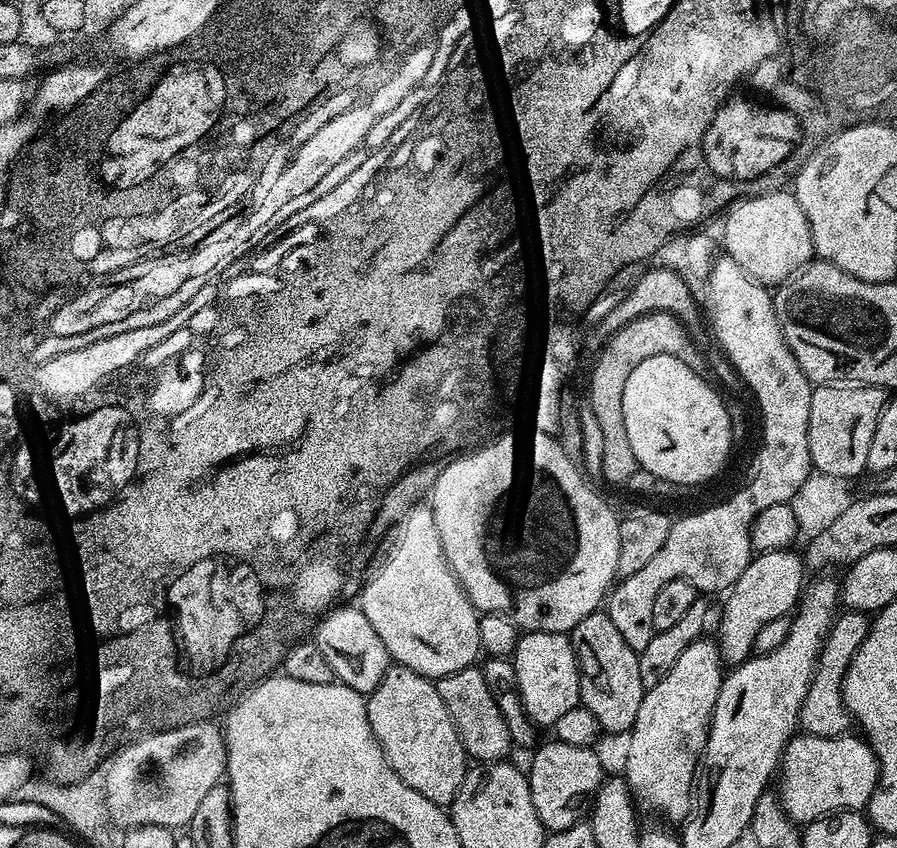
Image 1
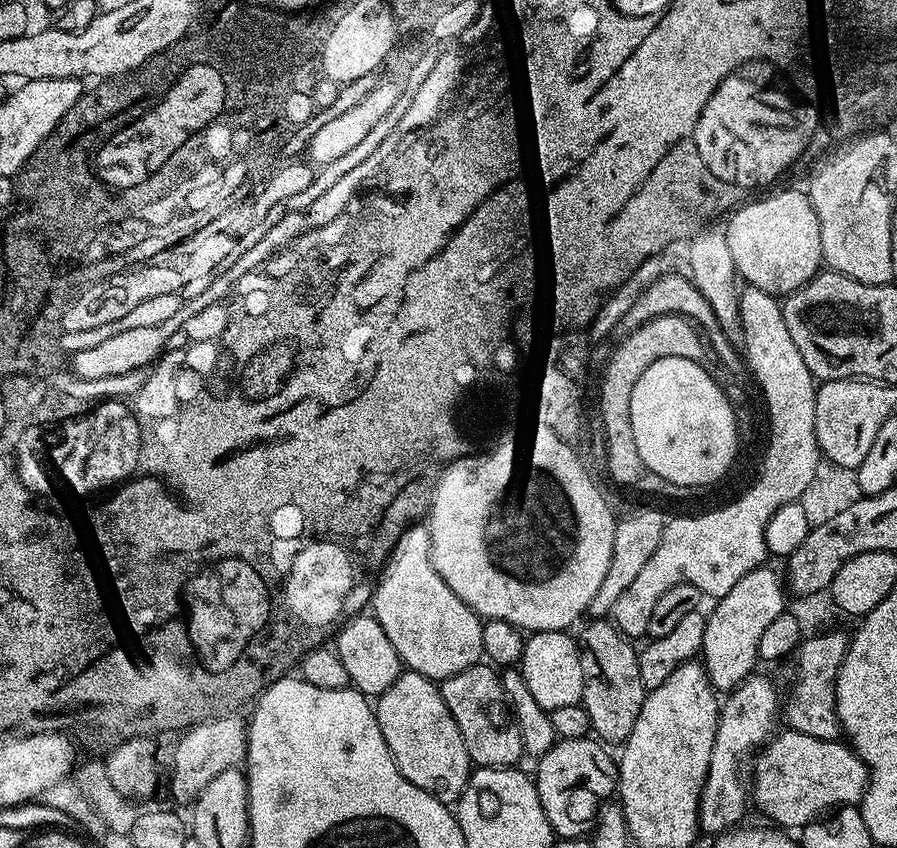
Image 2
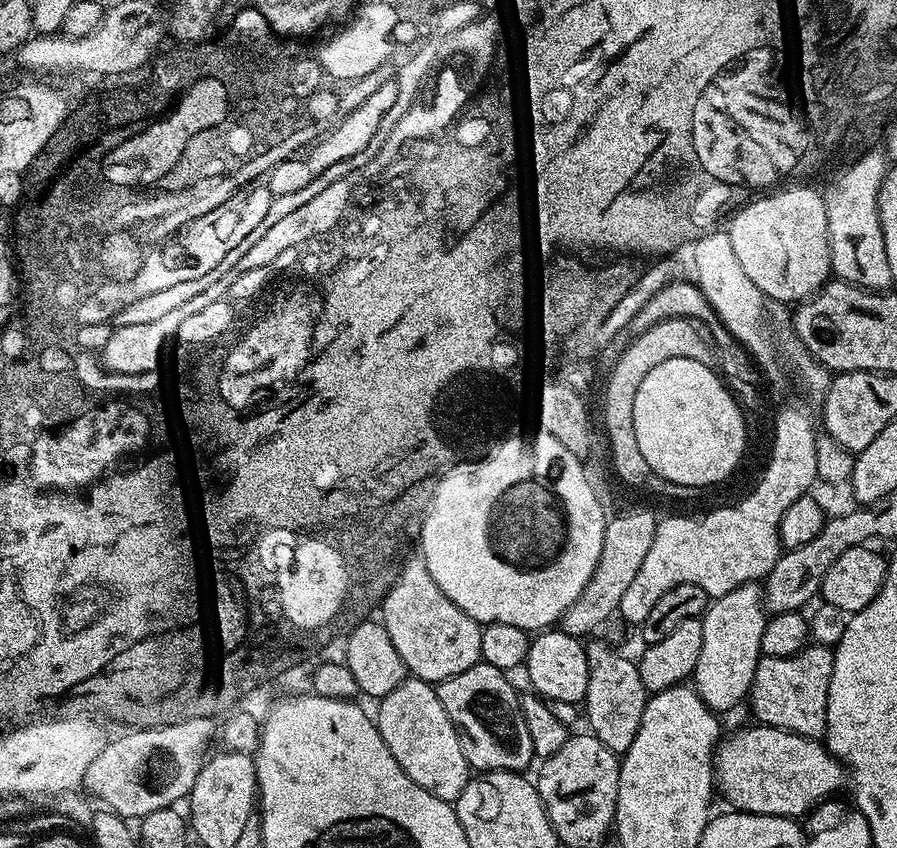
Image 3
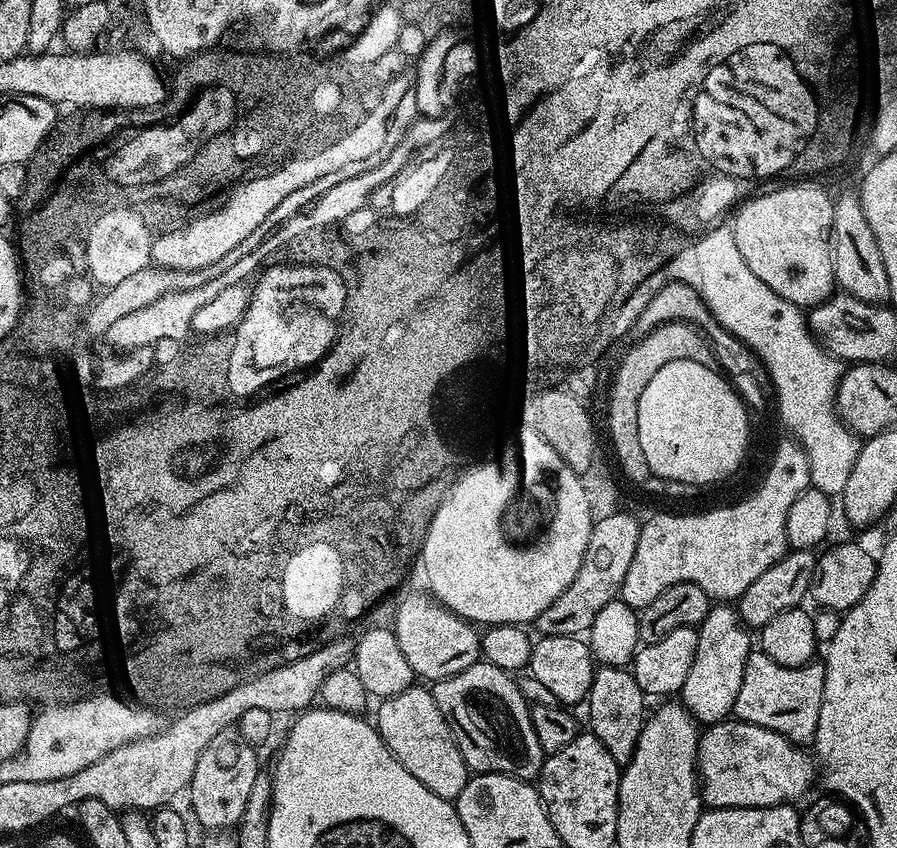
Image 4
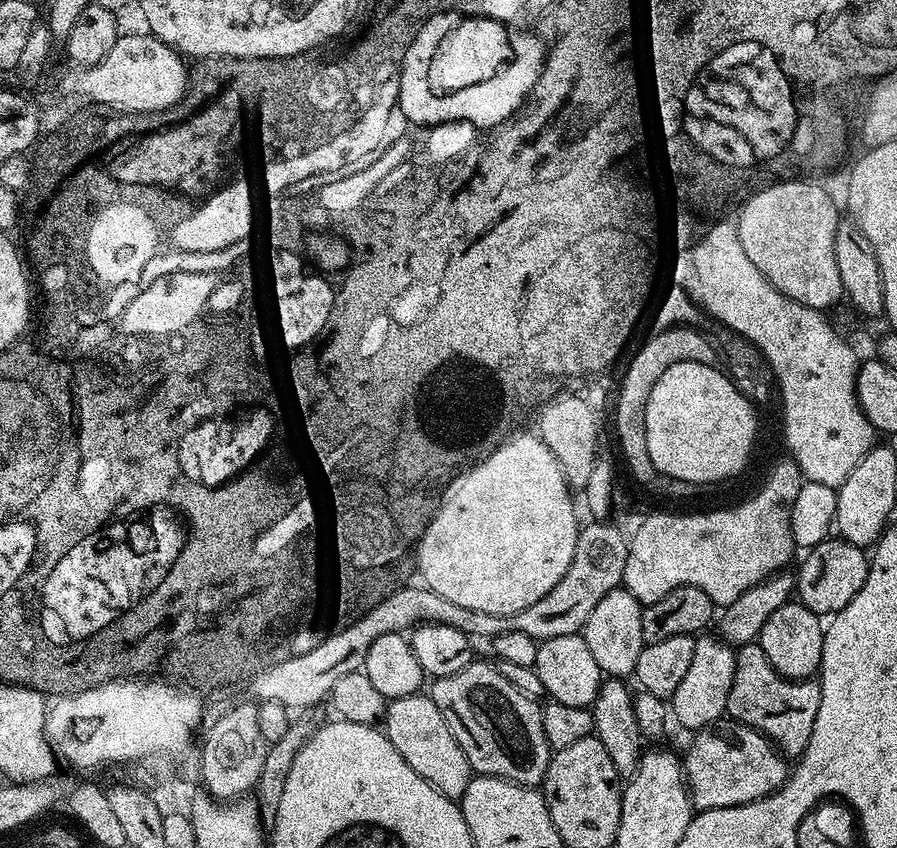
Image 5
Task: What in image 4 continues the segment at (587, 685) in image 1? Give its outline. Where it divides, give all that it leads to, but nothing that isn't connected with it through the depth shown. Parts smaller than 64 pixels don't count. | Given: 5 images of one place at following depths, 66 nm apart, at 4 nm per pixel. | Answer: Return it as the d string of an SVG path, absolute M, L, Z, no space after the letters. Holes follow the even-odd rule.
M600 666L593 671L592 685L588 691L588 724L591 735L596 736L610 750L617 764L623 766L634 754L646 723L644 712L646 697L627 667Z

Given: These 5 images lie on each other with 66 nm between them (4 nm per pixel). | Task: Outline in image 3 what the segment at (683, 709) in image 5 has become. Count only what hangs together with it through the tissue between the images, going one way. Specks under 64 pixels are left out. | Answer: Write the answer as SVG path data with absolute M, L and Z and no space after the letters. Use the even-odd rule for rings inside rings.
M759 583L743 584L709 603L700 620L702 654L698 654L694 687L710 711L723 714L749 699L754 670L762 655L760 647L765 623L764 593Z

